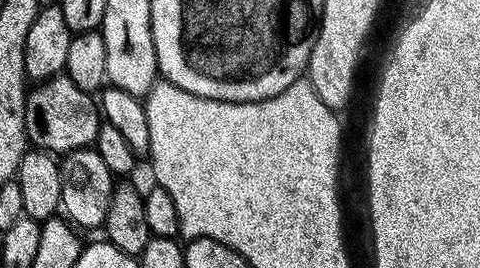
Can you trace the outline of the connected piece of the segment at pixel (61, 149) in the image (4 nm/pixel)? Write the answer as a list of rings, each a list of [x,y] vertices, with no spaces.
[[[66,75],[48,77],[28,92],[25,103],[27,140],[36,150],[52,155],[66,155],[94,146],[101,124],[101,109],[96,98],[81,91]]]

